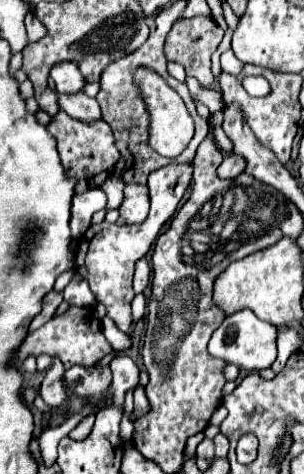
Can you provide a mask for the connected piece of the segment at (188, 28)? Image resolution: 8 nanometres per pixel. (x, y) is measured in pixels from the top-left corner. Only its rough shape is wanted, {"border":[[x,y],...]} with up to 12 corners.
{"border":[[205,17],[177,19],[165,41],[167,61],[211,87],[211,55],[221,27]]}

